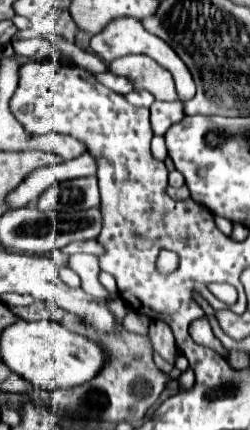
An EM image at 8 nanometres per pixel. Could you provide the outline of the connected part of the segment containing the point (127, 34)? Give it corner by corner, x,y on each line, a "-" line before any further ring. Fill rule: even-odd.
123,17
123,19
111,21
109,25
105,25
105,29
101,33
97,33
91,39
91,47
105,63
111,63
111,61
115,61
119,57
125,57
125,55
147,55
147,57
155,59
161,67
165,67
173,75
175,89
177,89
177,95
179,95
181,101
187,101
195,95
195,83
193,83
193,77
191,77
187,65
179,59
179,55
163,39
159,39
159,37
151,35
149,31
145,31
145,27
139,23
139,19

